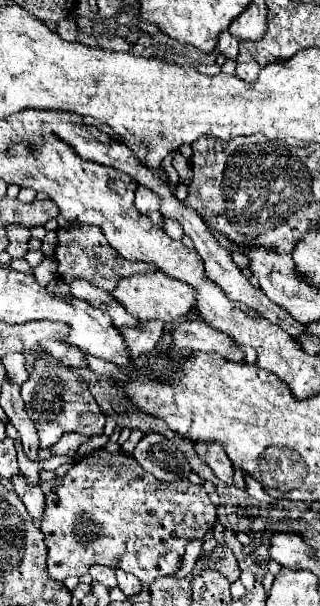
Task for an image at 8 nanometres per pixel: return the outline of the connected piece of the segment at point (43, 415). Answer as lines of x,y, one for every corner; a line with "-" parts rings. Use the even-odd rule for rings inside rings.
36,358
32,364
30,378
20,388
20,396
26,404
28,416
36,424
40,436
40,448
50,448
66,432
80,432
86,436
94,436
102,434
104,430
104,414
96,404
94,396
90,394
86,380
72,366
50,362
46,358

